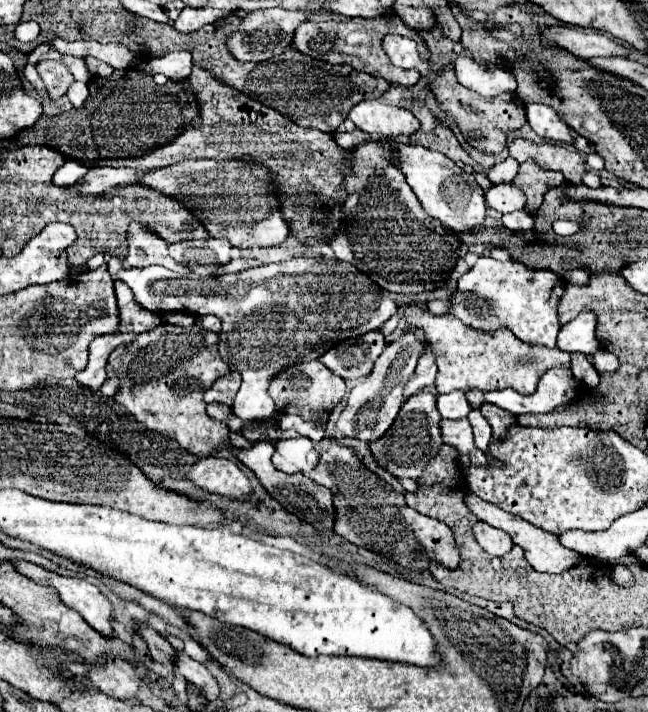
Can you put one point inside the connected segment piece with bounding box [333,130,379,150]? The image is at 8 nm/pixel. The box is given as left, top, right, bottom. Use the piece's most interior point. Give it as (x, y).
(345, 140)

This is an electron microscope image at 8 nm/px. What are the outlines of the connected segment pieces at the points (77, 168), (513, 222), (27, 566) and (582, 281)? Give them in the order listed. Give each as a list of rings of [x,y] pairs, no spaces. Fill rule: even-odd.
[[[67,160],[57,172],[55,172],[55,184],[59,186],[71,186],[75,182],[79,182],[85,174],[87,174],[89,166],[81,164],[81,162],[71,162]]]
[[[515,211],[502,217],[502,224],[511,231],[526,231],[533,229],[534,219],[532,215],[524,211]]]
[[[13,560],[15,568],[33,578],[37,584],[41,586],[53,586],[59,596],[61,602],[69,608],[73,608],[75,612],[79,612],[83,616],[83,620],[97,630],[101,636],[115,636],[113,634],[113,604],[99,592],[97,586],[79,580],[79,578],[67,578],[67,576],[59,576],[55,572],[49,572],[37,564],[31,562],[21,562],[21,560]]]
[[[573,269],[566,272],[563,277],[565,283],[571,283],[578,286],[586,285],[589,281],[590,274],[583,269]]]

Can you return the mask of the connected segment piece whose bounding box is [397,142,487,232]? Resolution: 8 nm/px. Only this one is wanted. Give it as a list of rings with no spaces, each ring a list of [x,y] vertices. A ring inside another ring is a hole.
[[[397,142],[399,150],[399,168],[403,170],[407,184],[419,198],[421,206],[425,212],[439,220],[445,228],[453,232],[463,232],[463,230],[475,230],[475,226],[485,226],[485,198],[483,198],[483,188],[475,182],[473,174],[467,174],[461,170],[451,158],[425,150],[423,146],[411,146],[411,144],[401,144]]]

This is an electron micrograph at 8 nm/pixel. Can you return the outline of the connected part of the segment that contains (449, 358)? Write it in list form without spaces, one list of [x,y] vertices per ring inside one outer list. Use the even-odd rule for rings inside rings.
[[[409,306],[405,308],[405,318],[407,322],[413,326],[413,328],[421,328],[425,332],[425,342],[433,348],[435,356],[437,356],[437,366],[439,366],[439,372],[437,372],[437,380],[435,380],[435,388],[439,394],[447,394],[447,392],[453,392],[453,390],[483,390],[483,392],[489,392],[489,390],[503,390],[503,388],[513,388],[517,390],[519,394],[533,394],[535,388],[537,388],[537,382],[539,378],[543,376],[543,372],[555,364],[565,364],[569,366],[569,352],[563,352],[559,348],[547,348],[547,346],[529,346],[529,344],[523,344],[521,340],[517,340],[507,328],[503,330],[495,330],[493,334],[489,332],[477,332],[469,326],[465,326],[459,318],[451,316],[451,314],[445,314],[445,316],[435,316],[435,314],[429,314],[429,312],[421,312],[417,306]]]

